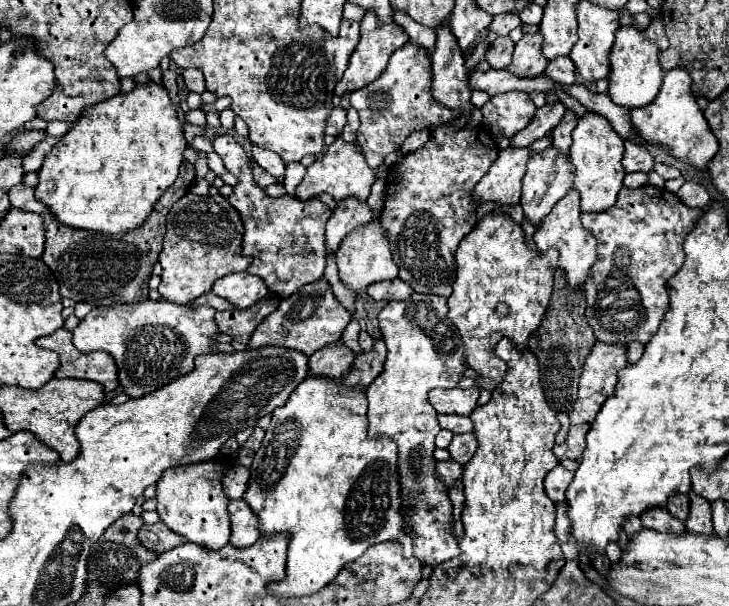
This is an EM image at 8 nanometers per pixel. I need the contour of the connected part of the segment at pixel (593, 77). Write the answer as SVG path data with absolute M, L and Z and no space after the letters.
M582 1L578 5L578 43L574 45L570 59L574 61L576 69L580 71L580 75L584 77L584 81L598 81L598 79L606 79L610 73L610 61L608 55L612 51L614 45L614 35L616 29L620 27L620 11L608 11L604 7L592 5L588 1Z

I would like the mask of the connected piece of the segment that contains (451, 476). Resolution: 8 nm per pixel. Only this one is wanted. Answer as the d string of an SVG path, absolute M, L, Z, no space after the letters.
M438 461L438 463L436 463L436 469L442 469L442 473L438 473L438 479L440 479L448 489L452 489L454 483L456 483L458 479L462 479L462 473L464 473L462 465L456 463L456 461Z

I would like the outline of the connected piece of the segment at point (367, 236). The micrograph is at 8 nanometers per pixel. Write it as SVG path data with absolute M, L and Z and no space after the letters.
M374 219L366 225L360 225L352 233L348 233L344 237L344 241L340 243L340 249L336 253L336 261L338 261L342 283L352 287L352 291L362 291L370 283L394 279L398 275L396 263L394 263L392 253L390 253L388 235L386 235L386 229L380 225L380 219Z

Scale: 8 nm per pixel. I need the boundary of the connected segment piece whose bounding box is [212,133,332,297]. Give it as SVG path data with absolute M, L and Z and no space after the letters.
M218 135L212 141L214 151L222 157L224 167L238 177L234 193L228 197L228 203L240 213L244 223L244 239L242 245L256 245L252 253L252 265L248 273L264 279L266 287L280 295L288 297L296 293L302 285L312 283L324 275L326 267L326 237L324 225L330 219L332 211L320 199L292 199L292 197L268 197L254 181L250 157L242 149L242 145L232 135Z

